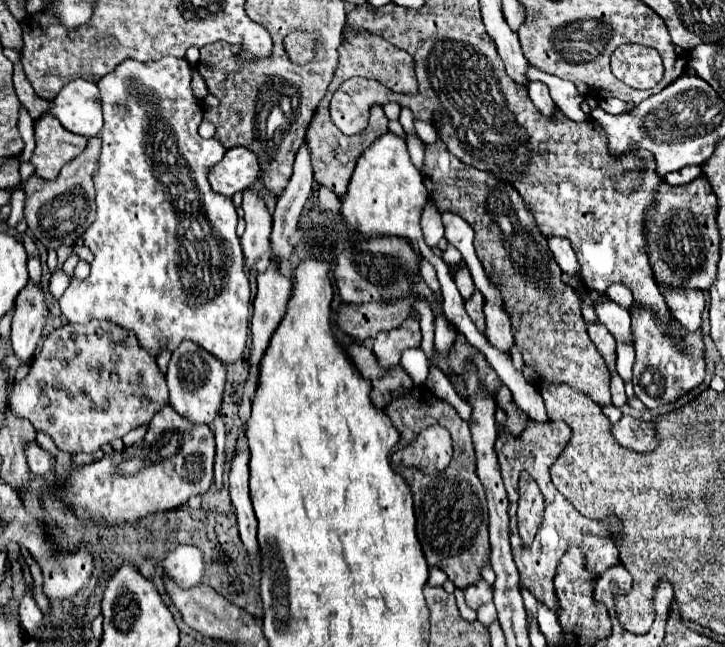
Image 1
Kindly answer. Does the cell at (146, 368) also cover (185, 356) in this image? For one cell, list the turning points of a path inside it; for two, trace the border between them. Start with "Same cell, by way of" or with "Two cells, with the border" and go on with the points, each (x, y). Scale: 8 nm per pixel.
Two cells, with the border (165, 374), (165, 380), (169, 391), (169, 404)

